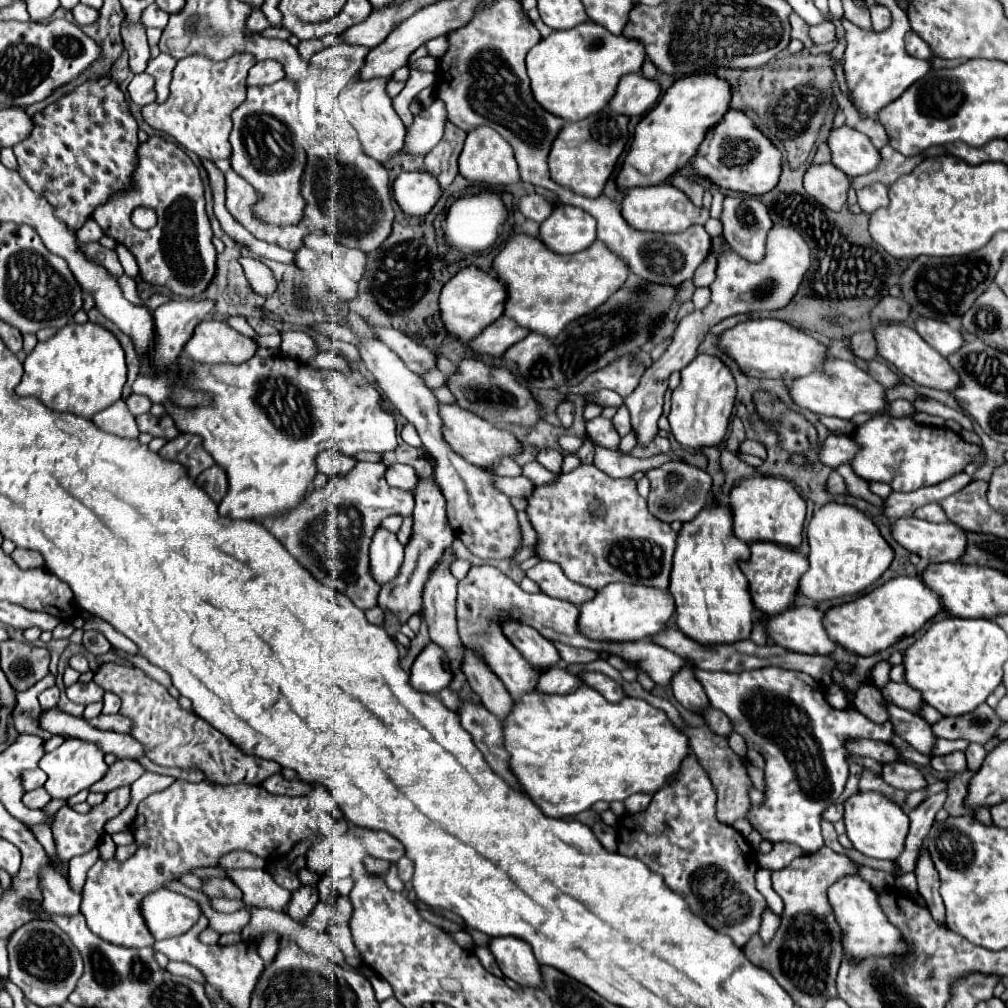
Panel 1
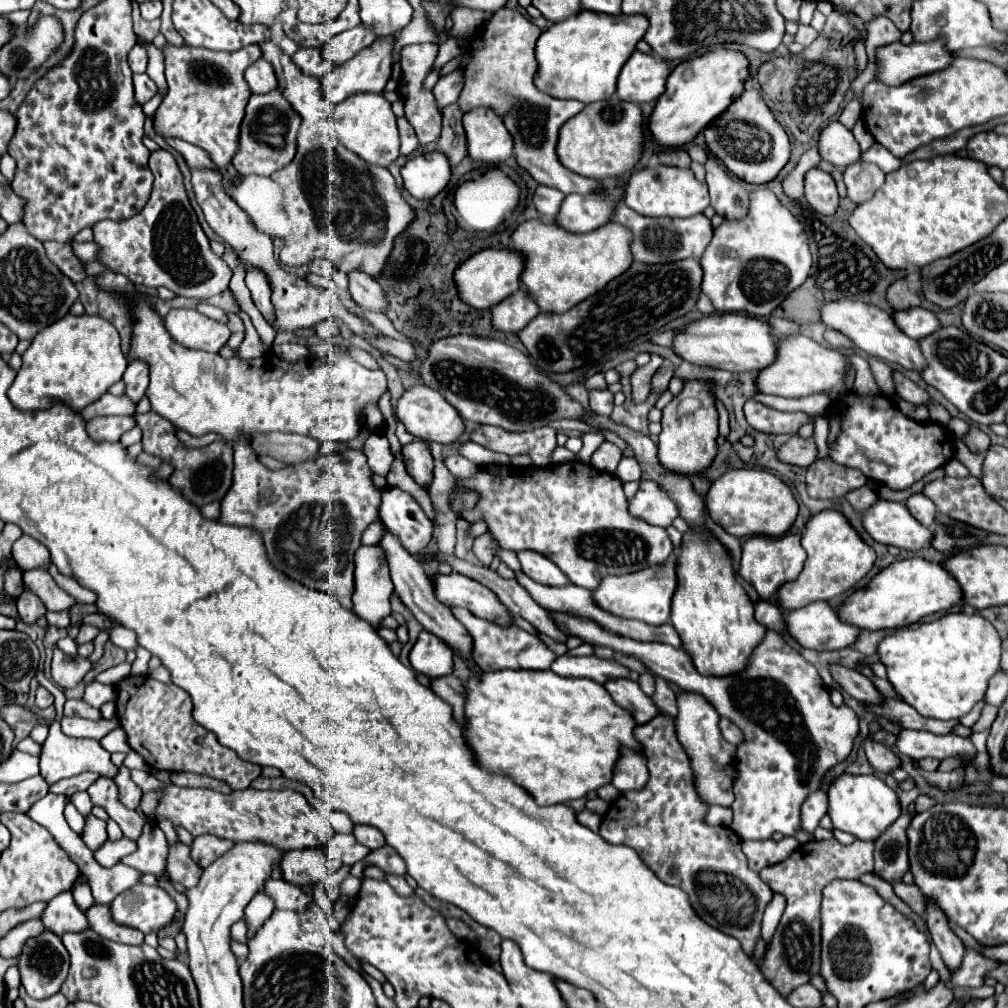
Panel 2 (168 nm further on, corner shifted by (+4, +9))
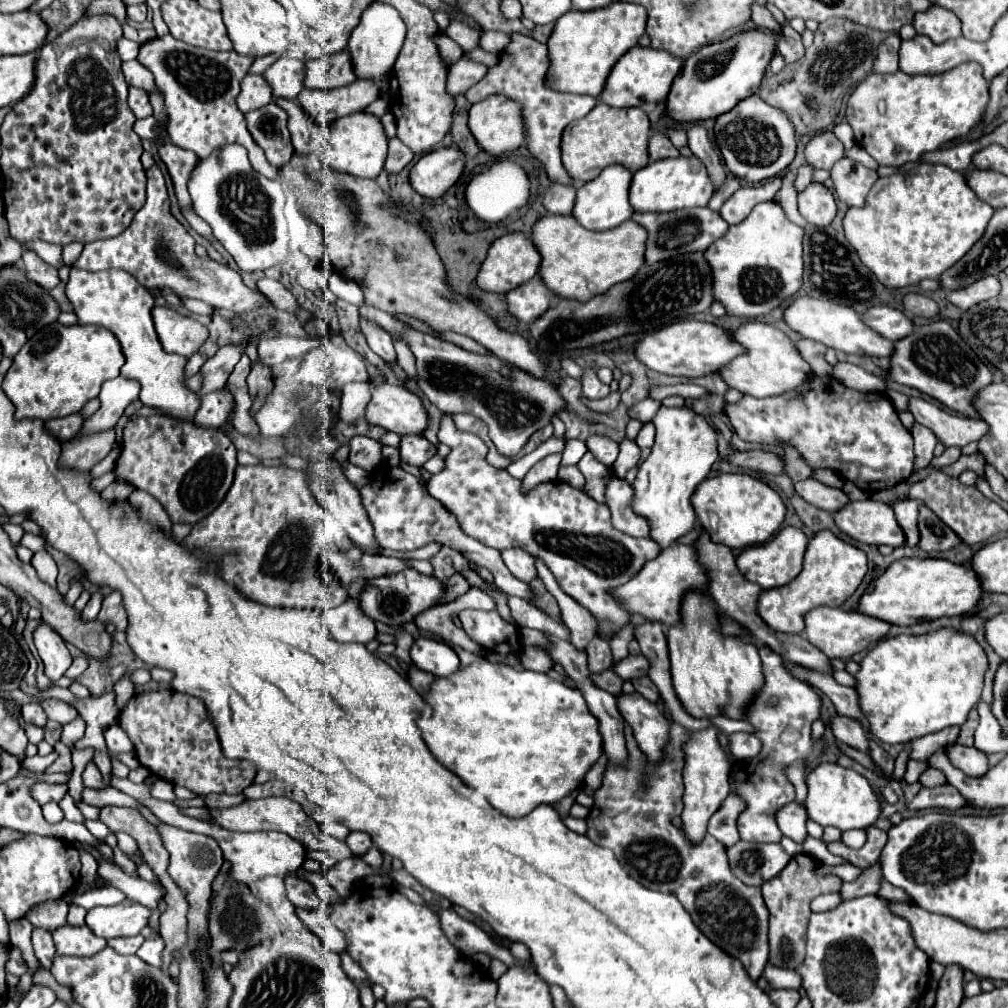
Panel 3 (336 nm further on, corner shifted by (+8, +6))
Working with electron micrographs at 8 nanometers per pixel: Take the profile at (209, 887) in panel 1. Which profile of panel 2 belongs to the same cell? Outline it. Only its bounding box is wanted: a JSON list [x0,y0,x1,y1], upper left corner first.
[166,844,202,888]

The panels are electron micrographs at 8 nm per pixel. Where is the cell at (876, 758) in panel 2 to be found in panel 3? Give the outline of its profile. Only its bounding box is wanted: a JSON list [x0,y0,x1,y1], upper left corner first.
[828,715,868,753]

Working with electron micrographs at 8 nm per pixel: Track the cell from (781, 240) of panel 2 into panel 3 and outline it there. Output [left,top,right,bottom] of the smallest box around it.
[706,201,804,319]

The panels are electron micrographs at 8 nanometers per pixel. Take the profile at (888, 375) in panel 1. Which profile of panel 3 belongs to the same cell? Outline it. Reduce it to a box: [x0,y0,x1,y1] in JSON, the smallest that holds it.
[910,399,986,449]

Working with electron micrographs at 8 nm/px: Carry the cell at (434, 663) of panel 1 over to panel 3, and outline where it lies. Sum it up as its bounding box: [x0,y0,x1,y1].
[412,637,460,677]

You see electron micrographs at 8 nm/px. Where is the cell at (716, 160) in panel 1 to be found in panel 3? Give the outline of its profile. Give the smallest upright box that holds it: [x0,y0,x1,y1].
[714,95,796,183]

